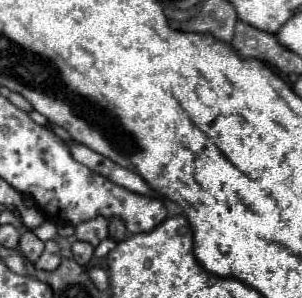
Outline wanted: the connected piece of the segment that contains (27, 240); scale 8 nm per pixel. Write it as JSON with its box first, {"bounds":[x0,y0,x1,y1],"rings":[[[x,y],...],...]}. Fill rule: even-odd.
{"bounds":[19,230,45,262],"rings":[[[25,230],[25,232],[21,234],[19,248],[21,248],[21,252],[25,254],[25,258],[27,258],[29,262],[37,262],[39,256],[41,256],[41,252],[43,252],[43,248],[45,248],[45,244],[43,244],[31,230]]]}

